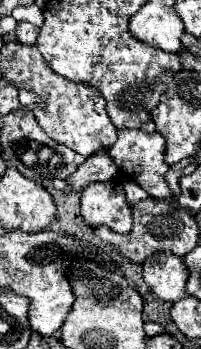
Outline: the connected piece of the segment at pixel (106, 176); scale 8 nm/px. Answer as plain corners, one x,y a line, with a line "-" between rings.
102,150
94,156
90,156
84,164
80,164
80,168
66,180
66,192
72,192
70,186
88,186
88,184
94,184
94,182
106,182
106,180
112,180
116,176
118,168
116,164
110,160
110,156

